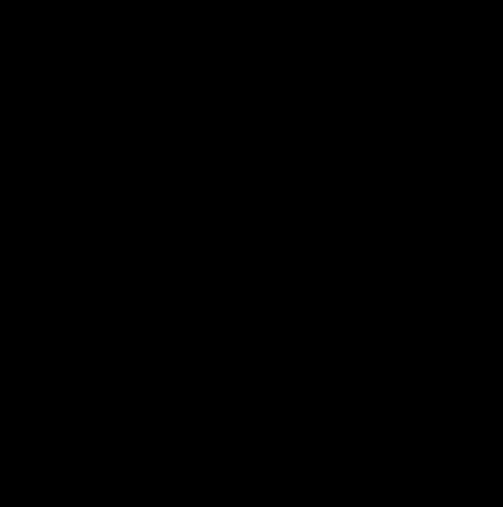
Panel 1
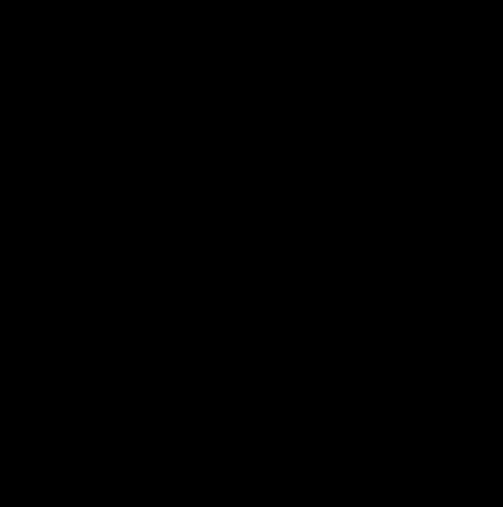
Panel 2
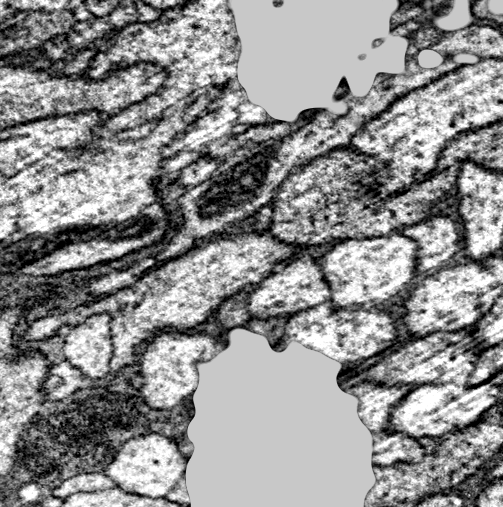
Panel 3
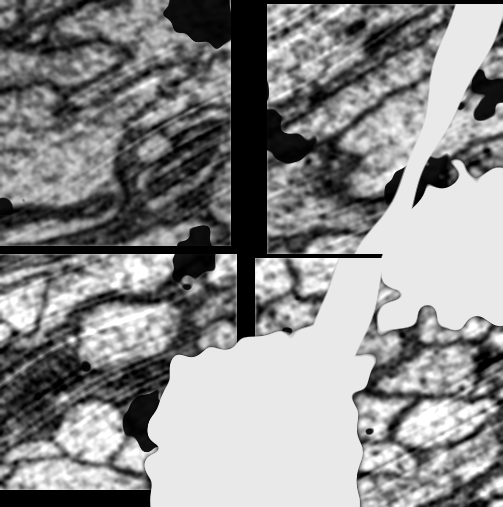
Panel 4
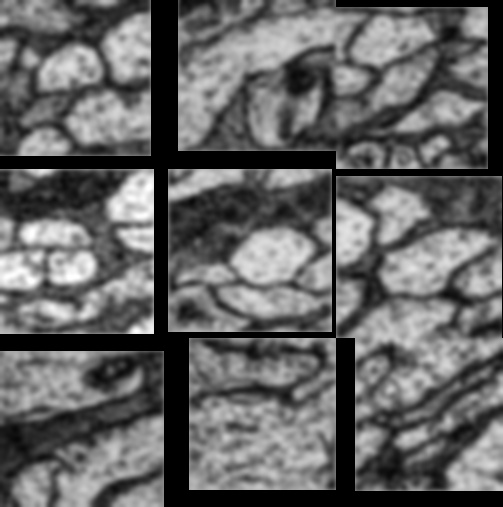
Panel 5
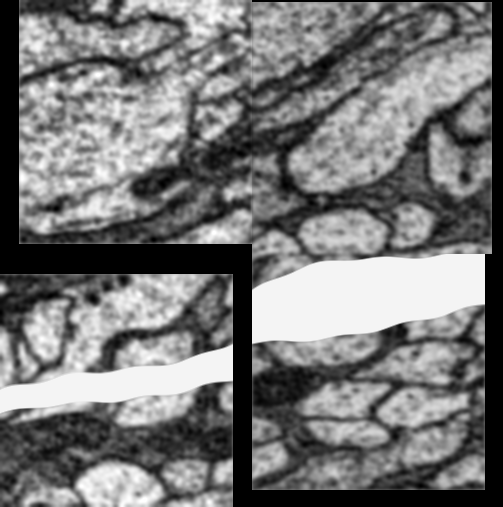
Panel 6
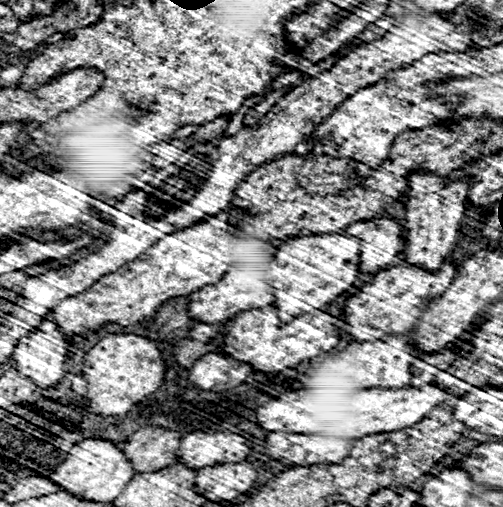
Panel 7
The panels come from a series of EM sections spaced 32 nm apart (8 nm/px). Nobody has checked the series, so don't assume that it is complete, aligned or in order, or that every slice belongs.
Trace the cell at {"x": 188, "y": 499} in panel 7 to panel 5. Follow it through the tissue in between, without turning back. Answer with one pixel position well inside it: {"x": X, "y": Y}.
{"x": 17, "y": 272}

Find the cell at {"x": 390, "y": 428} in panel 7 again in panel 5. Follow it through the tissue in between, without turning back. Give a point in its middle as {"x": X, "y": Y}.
{"x": 387, "y": 40}

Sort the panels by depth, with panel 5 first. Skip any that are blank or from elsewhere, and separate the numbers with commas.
5, 6, 4, 3, 7

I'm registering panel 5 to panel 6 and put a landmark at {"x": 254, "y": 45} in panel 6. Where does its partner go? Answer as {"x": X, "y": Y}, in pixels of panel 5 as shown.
{"x": 417, "y": 355}

